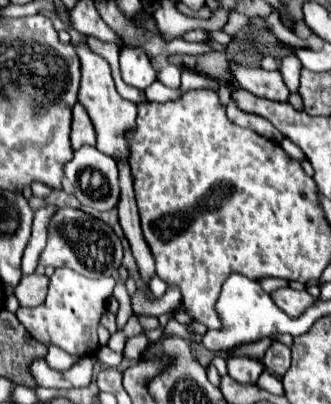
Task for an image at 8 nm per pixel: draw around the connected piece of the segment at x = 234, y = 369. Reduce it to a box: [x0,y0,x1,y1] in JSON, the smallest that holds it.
[227,356,263,384]

